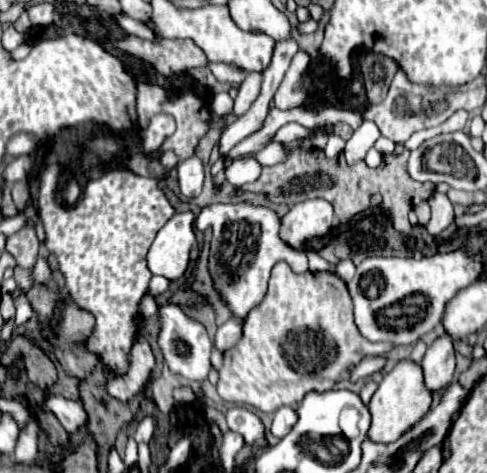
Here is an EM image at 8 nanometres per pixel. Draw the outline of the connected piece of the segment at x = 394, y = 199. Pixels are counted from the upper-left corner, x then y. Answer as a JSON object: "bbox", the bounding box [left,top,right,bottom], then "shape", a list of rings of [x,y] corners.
{"bbox":[236,142,434,234],"shape":[[[296,142],[288,144],[290,156],[286,162],[276,164],[276,166],[264,166],[262,174],[256,182],[240,186],[236,190],[236,196],[240,196],[242,192],[256,192],[256,194],[264,194],[268,196],[268,200],[272,200],[274,204],[296,204],[296,202],[304,202],[308,198],[324,198],[334,206],[334,214],[336,218],[344,224],[348,222],[352,216],[356,216],[358,212],[366,210],[370,204],[370,198],[374,194],[382,194],[382,206],[394,214],[394,230],[402,232],[402,234],[410,234],[412,226],[408,224],[408,210],[418,204],[420,200],[430,198],[430,194],[434,192],[434,184],[430,182],[412,182],[408,172],[406,172],[406,162],[410,156],[410,150],[404,150],[400,156],[392,156],[386,154],[382,164],[378,168],[368,168],[364,162],[358,162],[354,166],[348,166],[344,158],[326,158],[322,150],[312,150],[312,152],[302,152],[296,148]]]}

